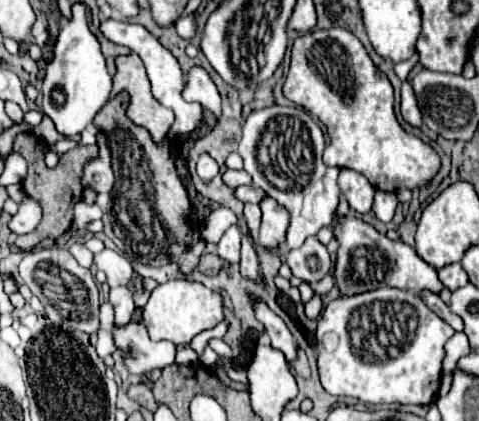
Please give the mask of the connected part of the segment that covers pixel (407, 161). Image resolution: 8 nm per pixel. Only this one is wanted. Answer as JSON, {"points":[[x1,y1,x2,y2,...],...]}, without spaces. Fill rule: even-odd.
{"points":[[333,27,297,37,291,47,291,67,283,83,283,95,291,103,315,115,325,125,331,143,323,153,323,161,329,167,339,167,339,169,347,167,363,173,373,183,375,189,395,193,401,187,409,191,415,187,427,187,429,181,441,169,441,157,437,155,437,151,419,137,405,133,405,129,399,125,393,109,393,87,387,75,375,67,369,53,351,31]]}

